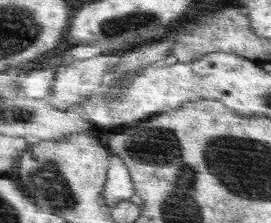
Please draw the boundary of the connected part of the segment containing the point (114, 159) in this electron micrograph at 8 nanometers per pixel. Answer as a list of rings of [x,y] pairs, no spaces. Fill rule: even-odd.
[[[111,153],[106,182],[104,190],[102,190],[102,197],[104,197],[106,205],[112,207],[124,199],[129,200],[134,194],[134,185],[132,185],[128,168],[120,157]]]

